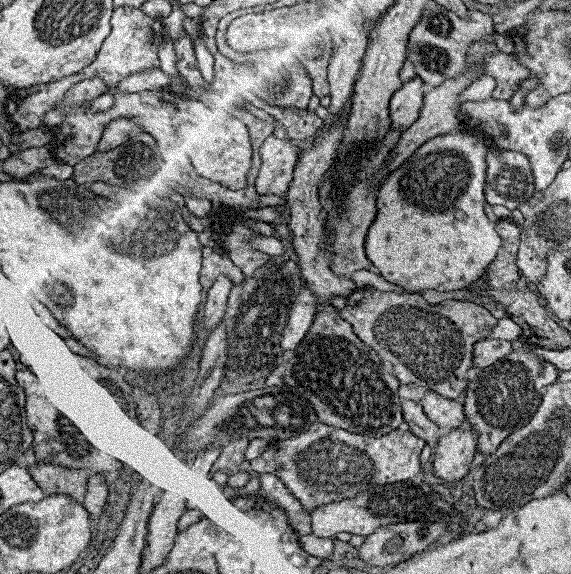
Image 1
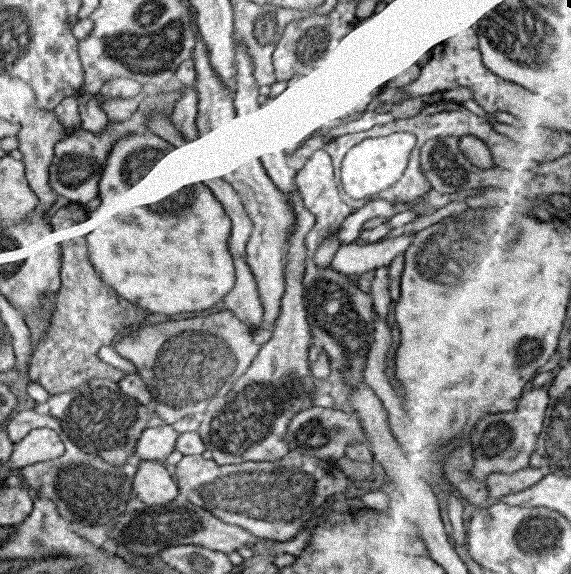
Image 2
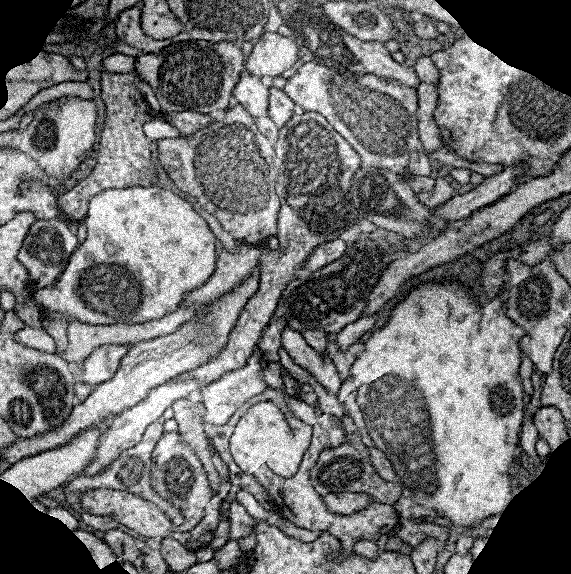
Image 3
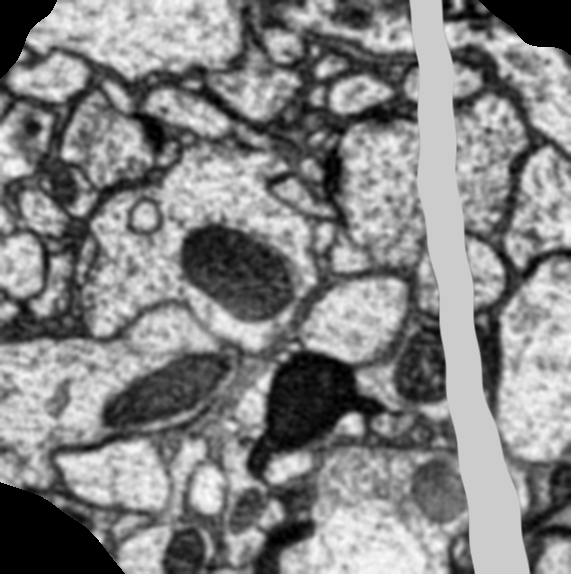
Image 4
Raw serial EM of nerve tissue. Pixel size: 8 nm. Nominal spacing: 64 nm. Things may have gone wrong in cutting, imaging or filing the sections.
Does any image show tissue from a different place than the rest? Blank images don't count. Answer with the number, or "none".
4

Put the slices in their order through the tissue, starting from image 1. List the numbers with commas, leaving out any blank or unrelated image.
1, 3, 2

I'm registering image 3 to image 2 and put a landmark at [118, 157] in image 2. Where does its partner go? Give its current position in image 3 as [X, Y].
[75, 286]

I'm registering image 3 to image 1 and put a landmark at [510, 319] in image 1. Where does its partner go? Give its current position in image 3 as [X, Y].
[141, 133]

